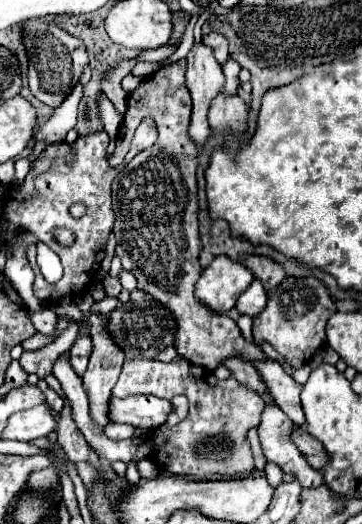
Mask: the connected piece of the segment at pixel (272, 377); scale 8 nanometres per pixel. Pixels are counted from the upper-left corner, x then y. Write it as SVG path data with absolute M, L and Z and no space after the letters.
M275 359L253 361L251 365L257 369L263 383L267 385L267 393L271 393L271 397L283 409L283 413L287 413L289 419L301 427L305 423L305 415L299 401L299 393L303 387L291 375L287 375L283 365Z

